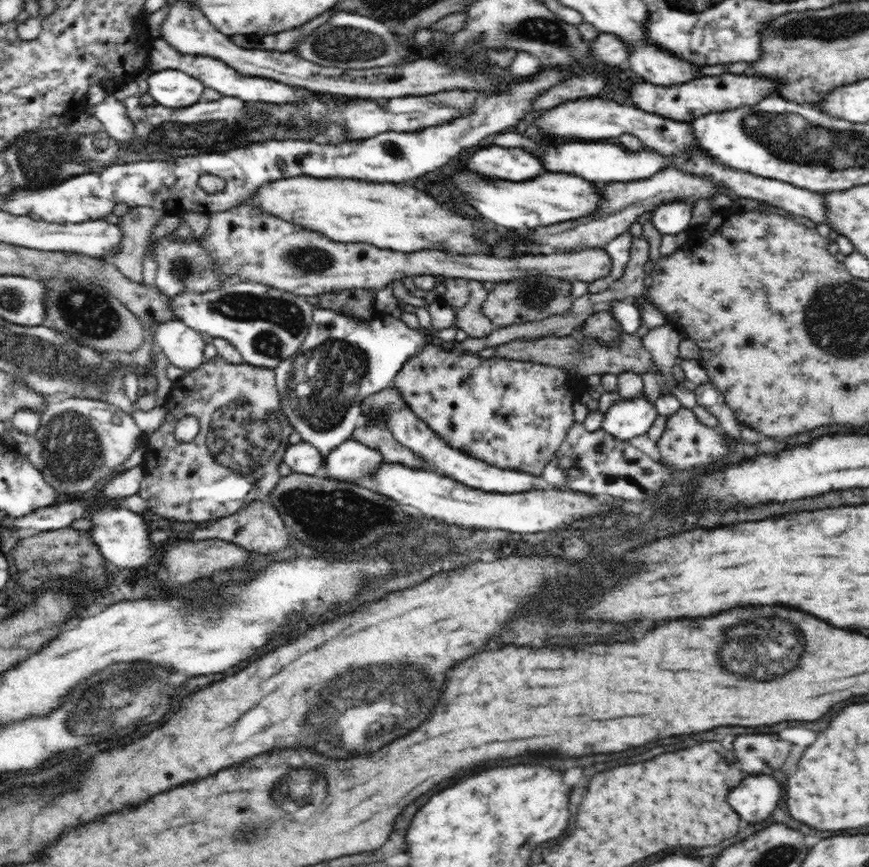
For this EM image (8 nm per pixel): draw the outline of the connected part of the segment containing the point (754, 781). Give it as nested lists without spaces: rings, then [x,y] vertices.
[[[750,776],[728,794],[730,806],[746,822],[762,822],[774,816],[780,800],[782,788],[772,776]]]

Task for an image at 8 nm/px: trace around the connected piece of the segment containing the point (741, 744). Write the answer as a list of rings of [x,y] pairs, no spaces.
[[[744,734],[734,740],[734,754],[748,774],[770,774],[790,756],[792,744],[776,734]]]

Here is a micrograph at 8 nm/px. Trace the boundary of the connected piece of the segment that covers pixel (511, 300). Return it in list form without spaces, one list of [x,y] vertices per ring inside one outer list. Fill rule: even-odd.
[[[535,275],[496,283],[494,288],[489,290],[486,300],[481,304],[481,311],[494,323],[495,327],[542,320],[547,316],[569,311],[574,300],[571,297],[571,288],[572,283],[569,281],[560,281],[560,279],[546,275]]]

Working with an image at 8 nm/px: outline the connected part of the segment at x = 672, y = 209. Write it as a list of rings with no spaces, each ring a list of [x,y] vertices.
[[[677,201],[667,203],[656,208],[651,216],[651,222],[662,235],[678,234],[690,230],[690,218],[694,203]]]

